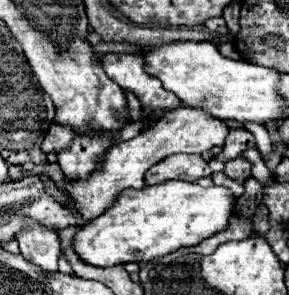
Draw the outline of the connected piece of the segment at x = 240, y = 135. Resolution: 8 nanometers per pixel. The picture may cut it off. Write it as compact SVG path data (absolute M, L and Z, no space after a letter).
M230 128L223 151L218 157L220 160L228 162L228 160L236 158L238 152L242 152L246 148L256 148L256 140L254 140L252 132L248 132L246 128Z

